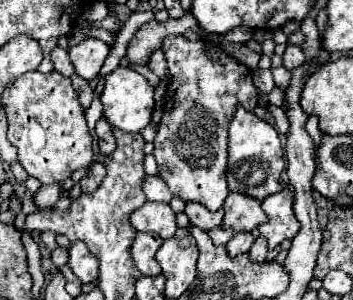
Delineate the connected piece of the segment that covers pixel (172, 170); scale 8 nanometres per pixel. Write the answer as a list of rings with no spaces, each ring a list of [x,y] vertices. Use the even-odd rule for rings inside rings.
[[[168,36],[162,50],[166,54],[170,82],[164,116],[154,138],[158,176],[168,184],[172,196],[186,202],[200,202],[208,210],[218,210],[230,194],[226,184],[228,124],[238,104],[248,106],[248,110],[258,106],[258,90],[252,84],[252,72],[220,46],[204,40],[190,42],[184,36]]]

